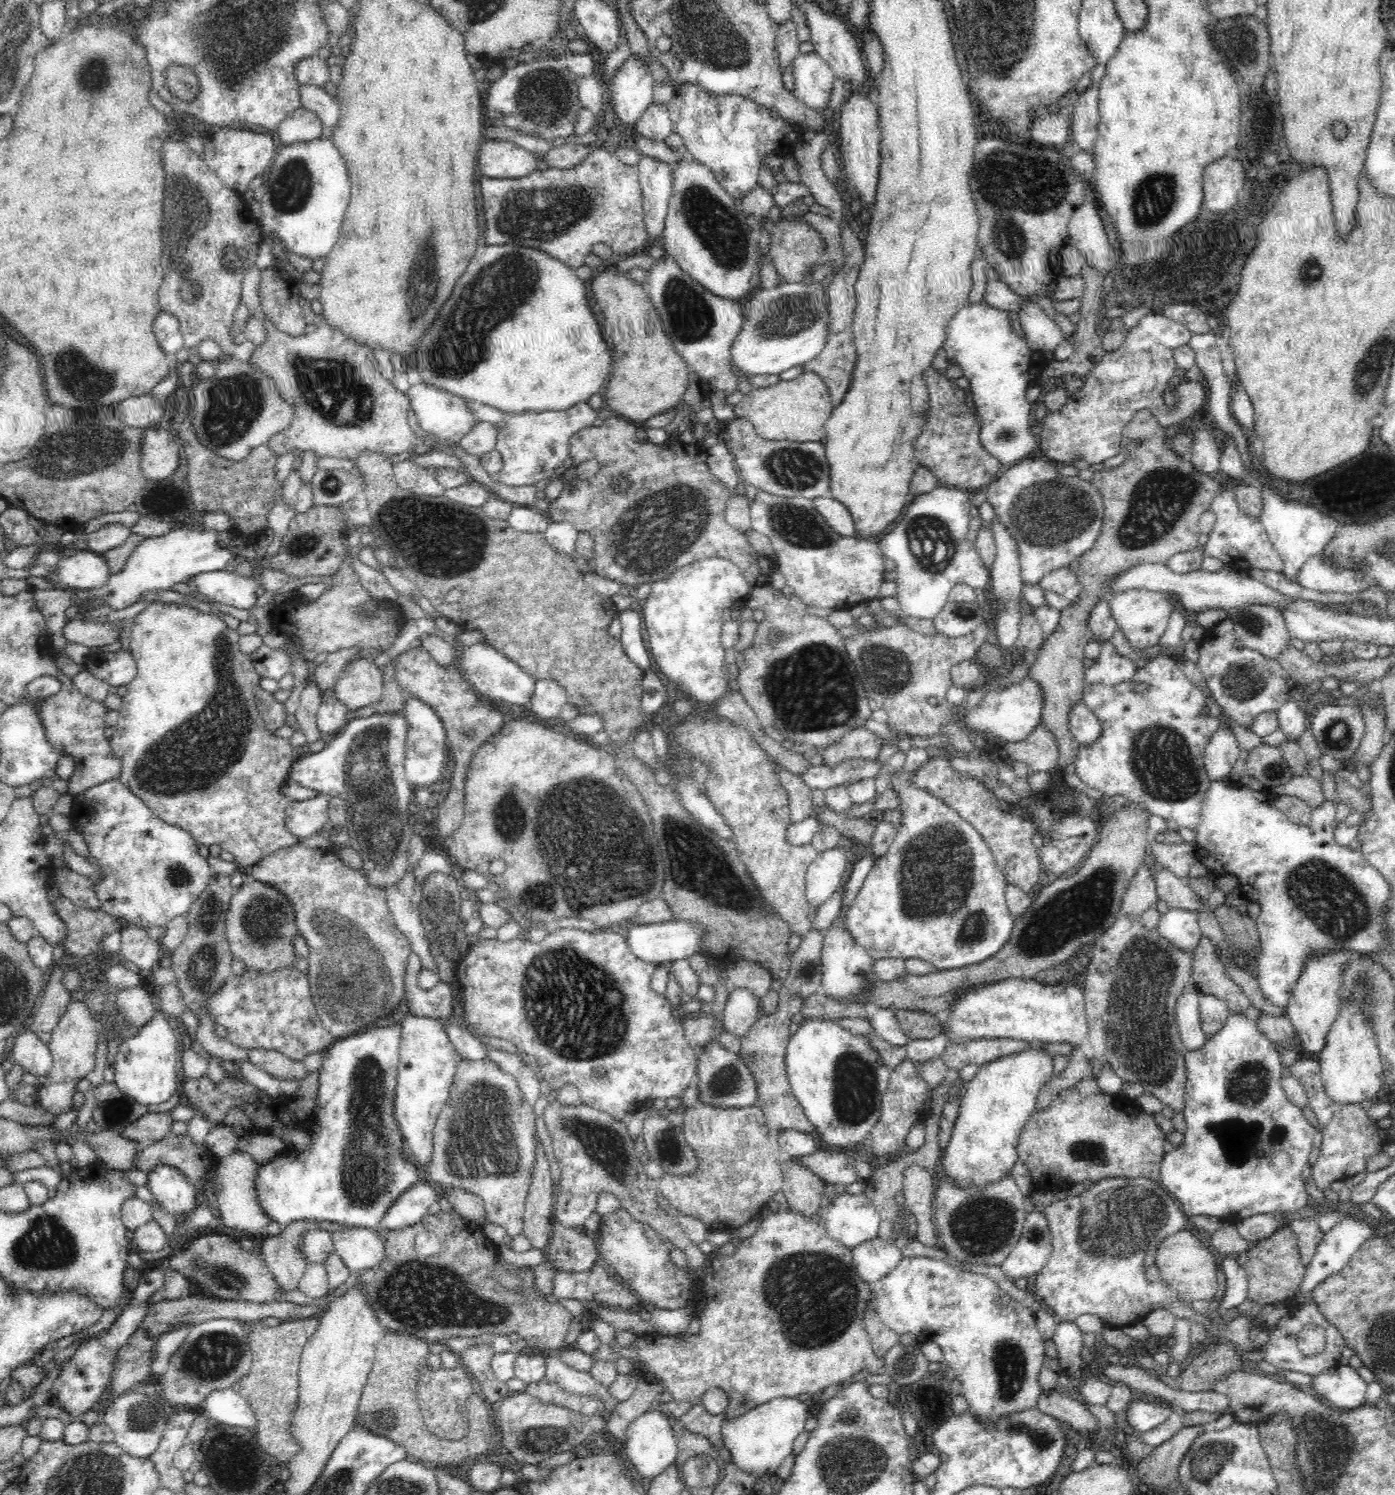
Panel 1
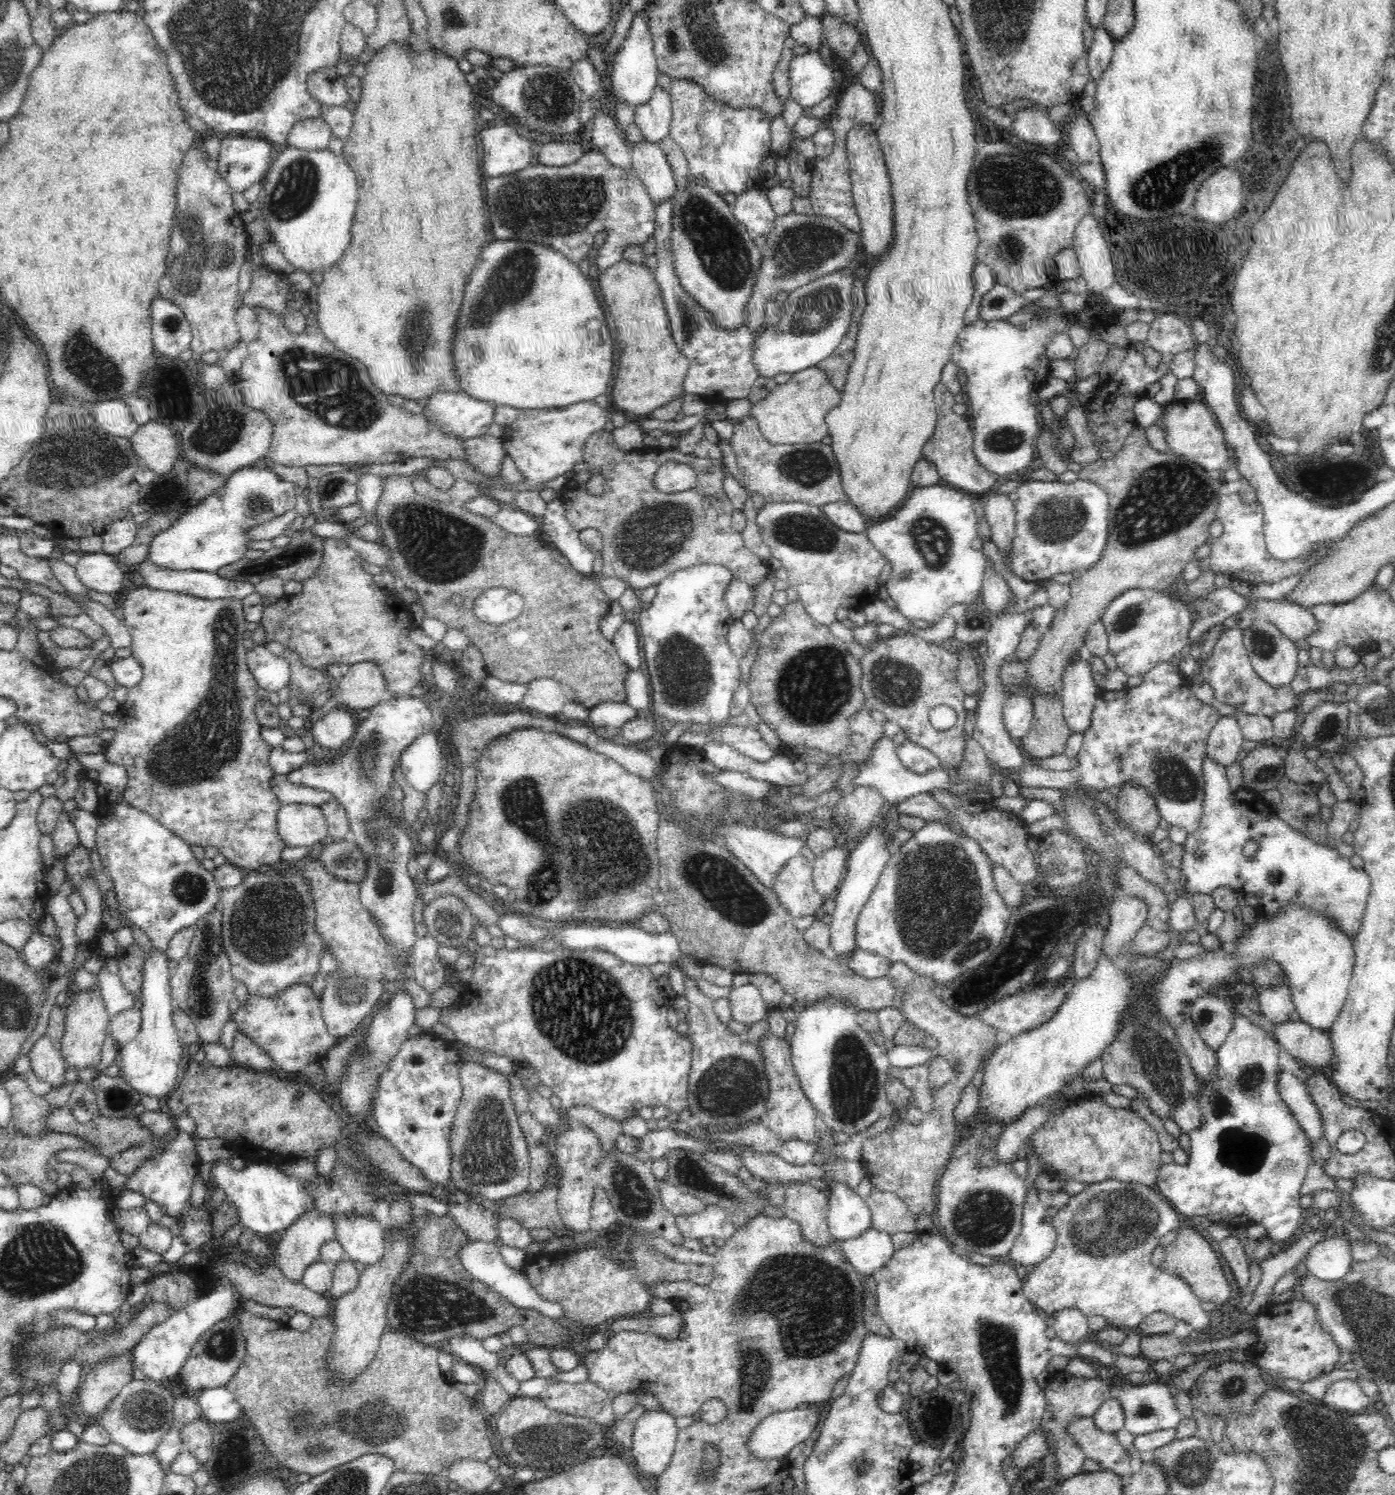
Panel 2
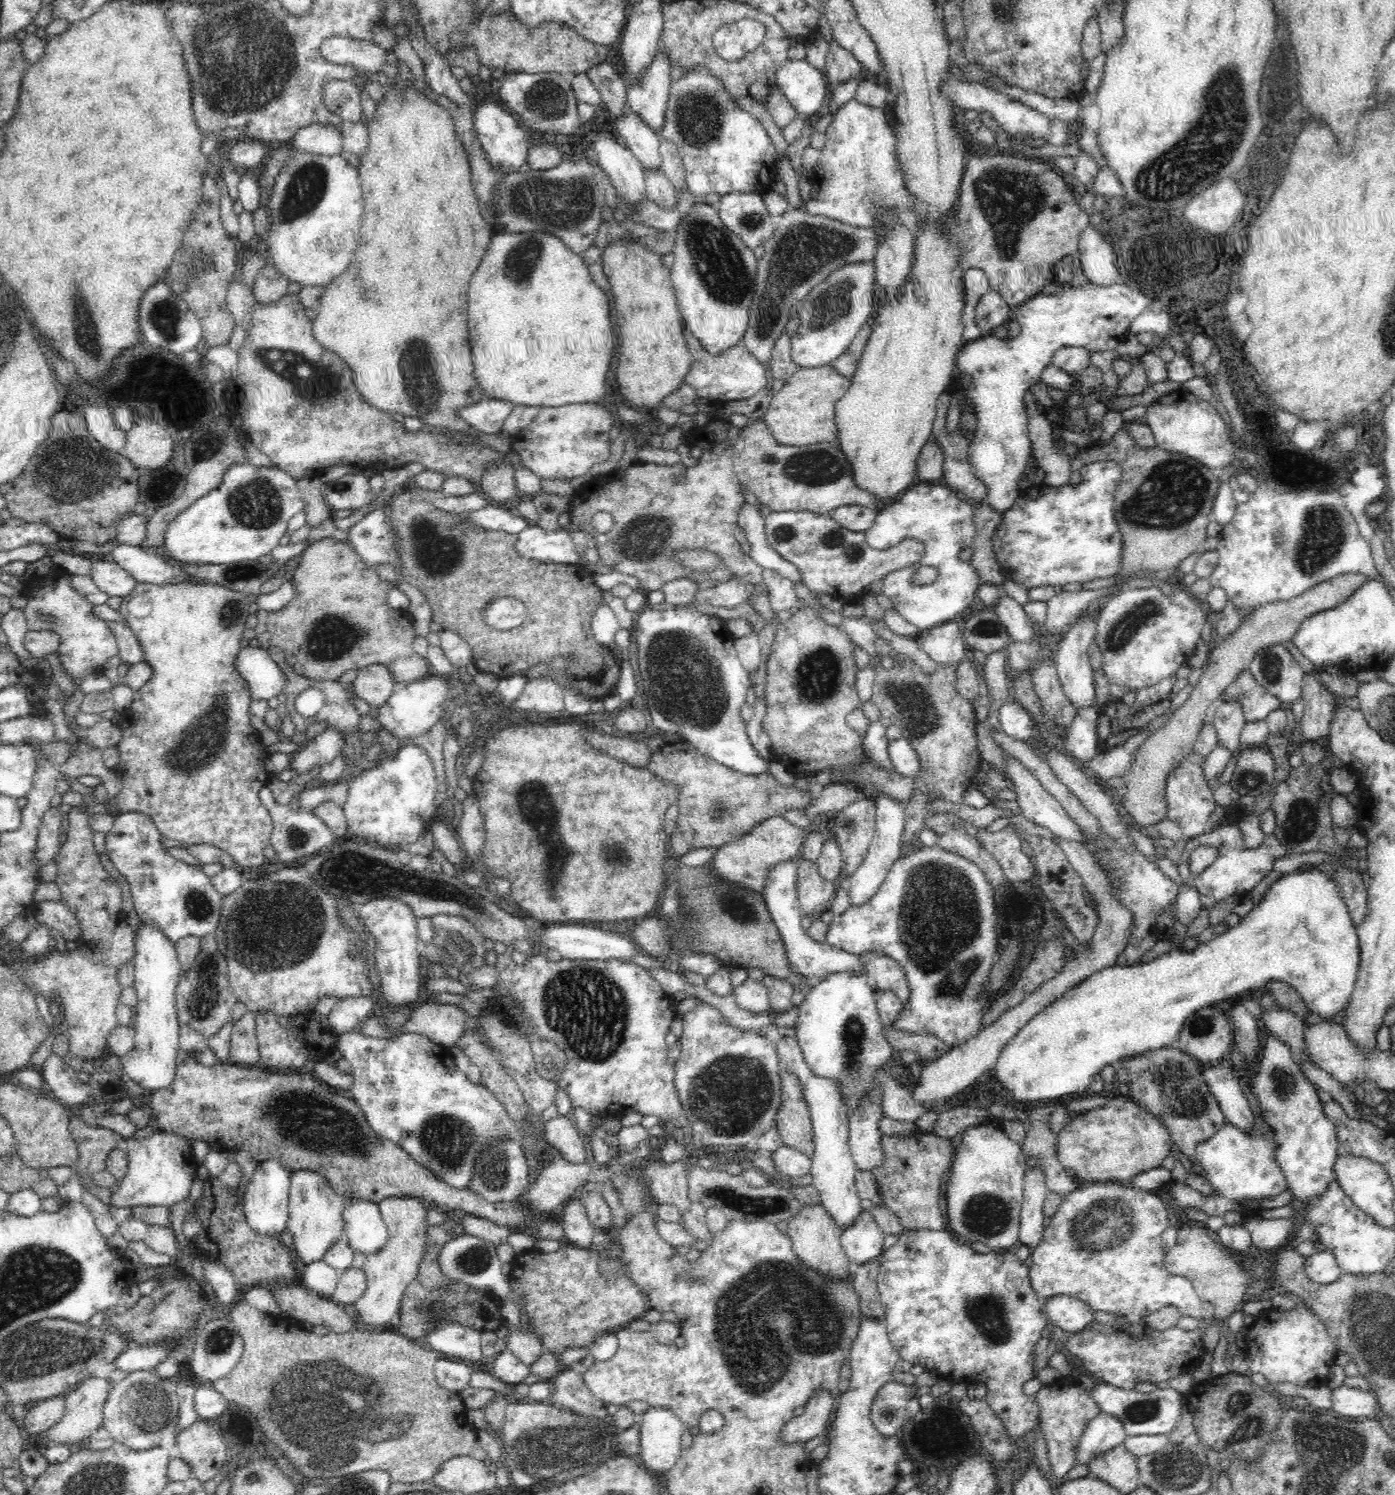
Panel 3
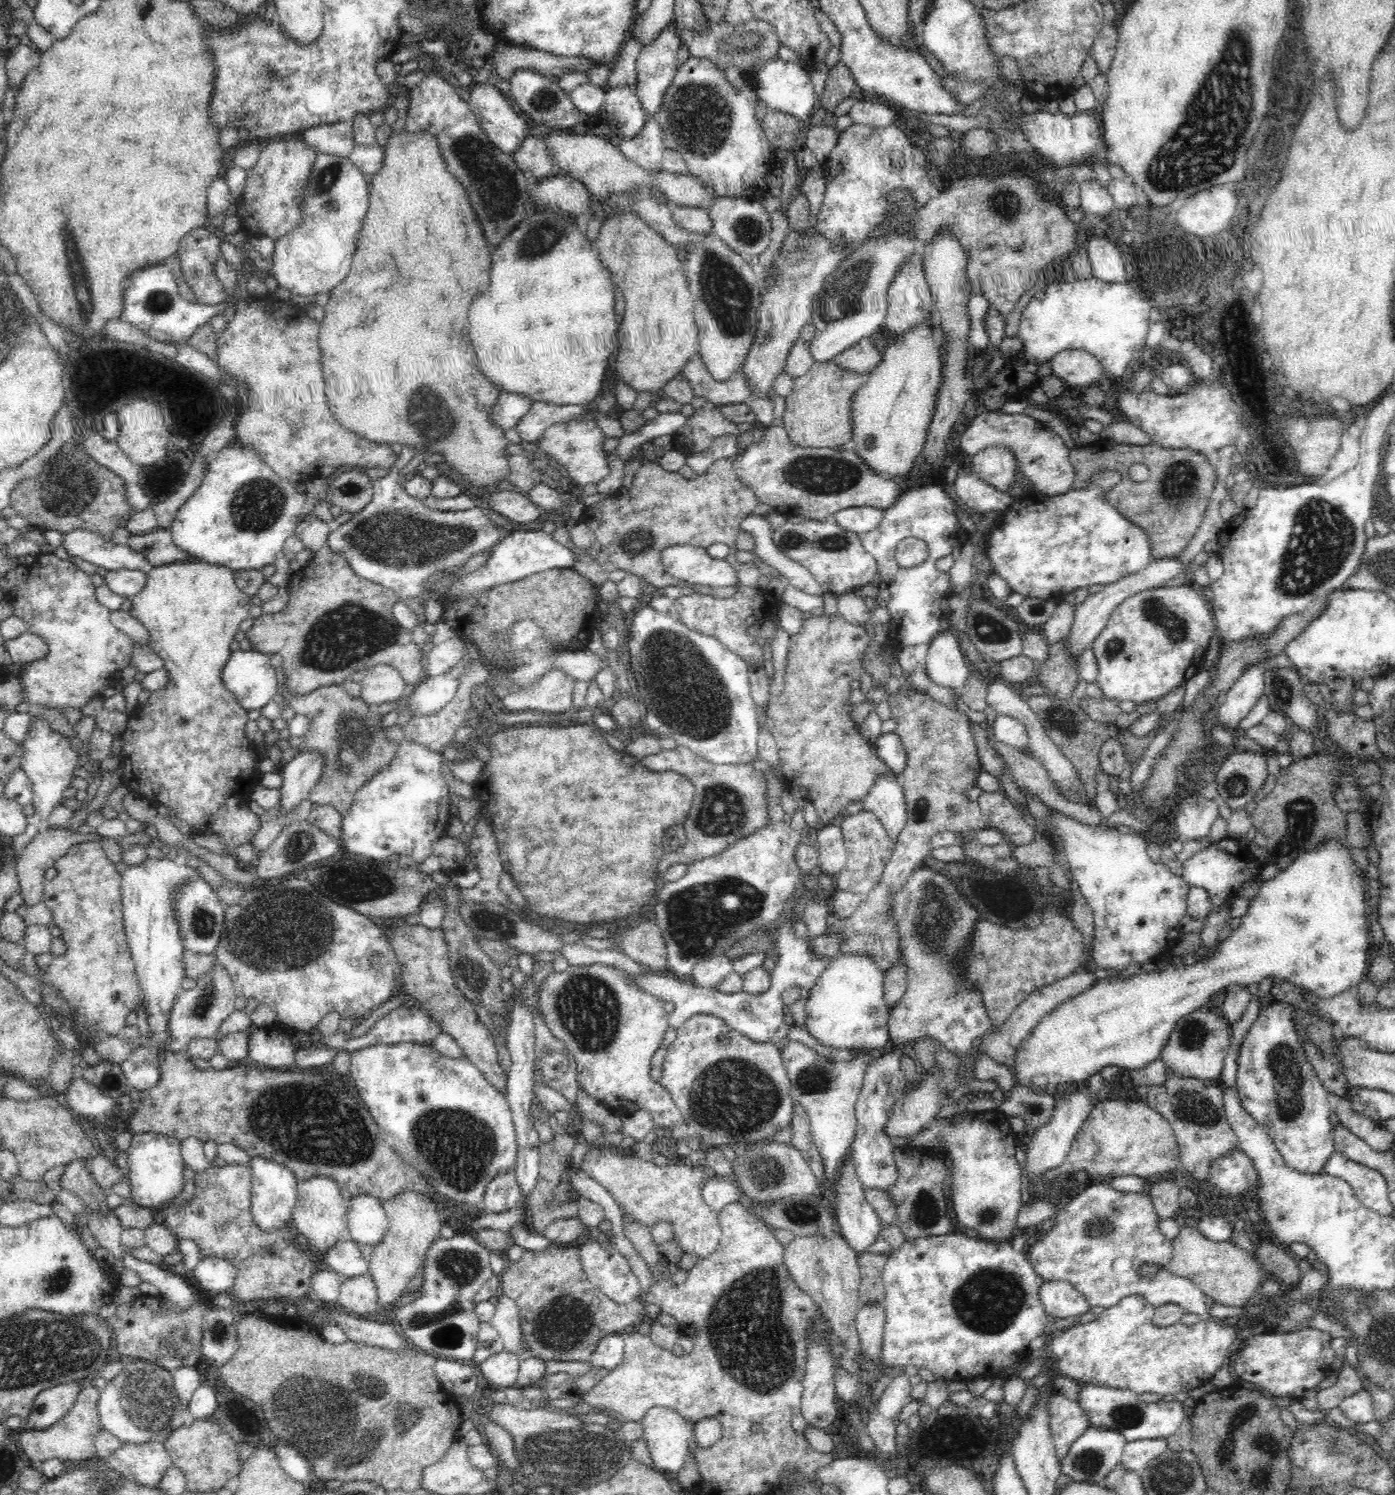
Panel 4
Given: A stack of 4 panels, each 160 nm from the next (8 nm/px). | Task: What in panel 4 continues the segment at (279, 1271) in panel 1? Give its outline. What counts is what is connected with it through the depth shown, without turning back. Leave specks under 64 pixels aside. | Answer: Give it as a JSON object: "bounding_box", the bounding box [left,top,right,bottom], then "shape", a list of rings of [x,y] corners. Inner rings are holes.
{"bounding_box":[289,1176,349,1252],"shape":[[[317,1176],[297,1183],[297,1203],[292,1212],[289,1225],[296,1234],[304,1234],[312,1250],[328,1252],[338,1242],[349,1236],[347,1209],[349,1200],[342,1195],[340,1185],[328,1177]]]}

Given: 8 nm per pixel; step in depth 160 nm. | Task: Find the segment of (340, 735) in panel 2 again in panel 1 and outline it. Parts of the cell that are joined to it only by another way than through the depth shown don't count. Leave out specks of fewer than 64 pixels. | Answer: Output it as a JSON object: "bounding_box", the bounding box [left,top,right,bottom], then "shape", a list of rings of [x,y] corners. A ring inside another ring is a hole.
{"bounding_box":[317,695,348,743],"shape":[[[334,695],[322,702],[317,712],[317,726],[322,739],[328,743],[335,738],[348,724],[348,708]]]}

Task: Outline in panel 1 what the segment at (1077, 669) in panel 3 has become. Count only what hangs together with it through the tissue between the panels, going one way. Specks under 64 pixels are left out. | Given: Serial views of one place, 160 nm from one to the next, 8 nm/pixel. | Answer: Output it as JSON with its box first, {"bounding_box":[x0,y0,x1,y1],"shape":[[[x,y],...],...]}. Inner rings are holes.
{"bounding_box":[1068,700,1102,747],"shape":[[[1083,700],[1072,708],[1070,716],[1068,727],[1072,737],[1082,747],[1092,746],[1102,734],[1102,724],[1097,716],[1088,709]]]}

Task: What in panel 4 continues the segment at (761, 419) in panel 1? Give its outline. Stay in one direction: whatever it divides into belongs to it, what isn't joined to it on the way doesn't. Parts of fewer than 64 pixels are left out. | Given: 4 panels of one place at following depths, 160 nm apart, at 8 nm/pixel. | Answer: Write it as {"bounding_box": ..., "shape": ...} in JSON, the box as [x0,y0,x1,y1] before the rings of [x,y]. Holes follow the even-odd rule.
{"bounding_box":[778,360,864,448],"shape":[[[833,360],[815,362],[807,374],[795,379],[792,391],[785,398],[785,412],[778,423],[794,444],[808,448],[846,446],[851,435],[849,400],[864,382],[863,373],[849,373]]]}

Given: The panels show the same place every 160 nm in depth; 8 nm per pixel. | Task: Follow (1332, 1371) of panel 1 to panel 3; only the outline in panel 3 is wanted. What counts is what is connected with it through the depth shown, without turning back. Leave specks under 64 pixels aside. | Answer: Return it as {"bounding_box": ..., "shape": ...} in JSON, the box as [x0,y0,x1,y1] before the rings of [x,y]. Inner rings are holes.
{"bounding_box":[1331,1385,1379,1418],"shape":[[[1341,1385],[1331,1392],[1332,1408],[1344,1418],[1374,1418],[1379,1415],[1377,1397],[1365,1390]]]}

